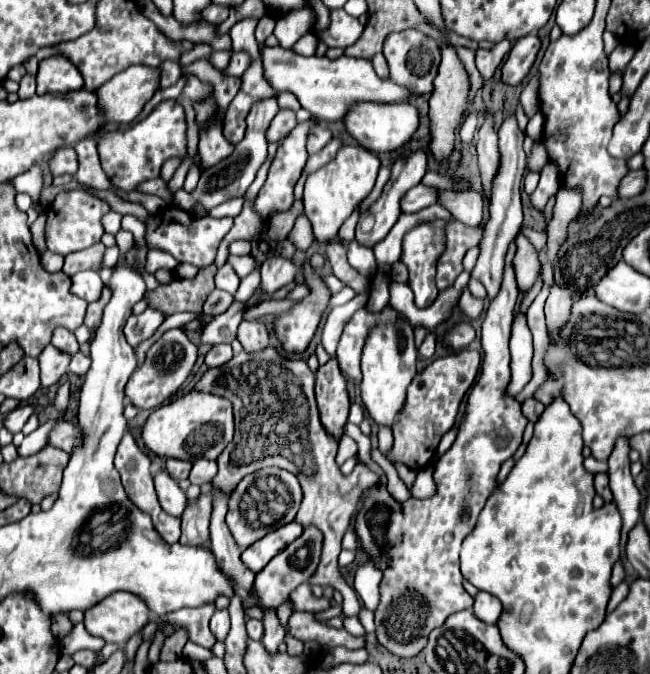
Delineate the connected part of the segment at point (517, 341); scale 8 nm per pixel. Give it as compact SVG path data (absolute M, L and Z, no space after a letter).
M516 310L516 316L514 316L514 324L512 324L512 338L510 338L510 354L512 354L512 382L508 386L508 392L512 396L516 396L532 378L532 332L528 328L528 322L526 322L526 314L520 310Z

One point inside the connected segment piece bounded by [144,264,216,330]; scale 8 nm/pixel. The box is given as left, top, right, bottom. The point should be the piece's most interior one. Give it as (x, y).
(182, 295)

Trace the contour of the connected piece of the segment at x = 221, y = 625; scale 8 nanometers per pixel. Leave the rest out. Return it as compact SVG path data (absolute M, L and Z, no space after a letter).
M226 610L214 612L214 616L210 620L210 630L212 630L212 634L216 636L218 642L224 642L226 634L230 630L230 618L228 618L228 612Z

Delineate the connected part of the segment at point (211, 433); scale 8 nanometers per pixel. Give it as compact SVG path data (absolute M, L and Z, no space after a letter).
M192 390L186 396L180 396L170 404L156 408L150 414L150 418L142 428L142 442L150 452L154 452L160 458L194 462L196 458L216 460L218 454L224 450L224 446L232 440L232 434L234 434L234 418L230 402L214 394L200 394Z

